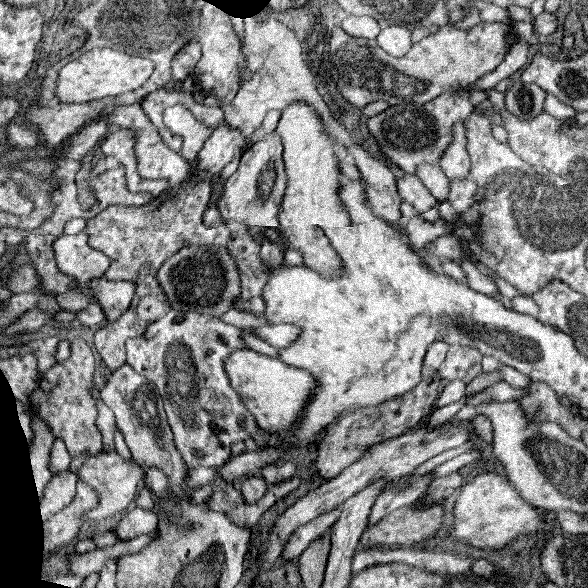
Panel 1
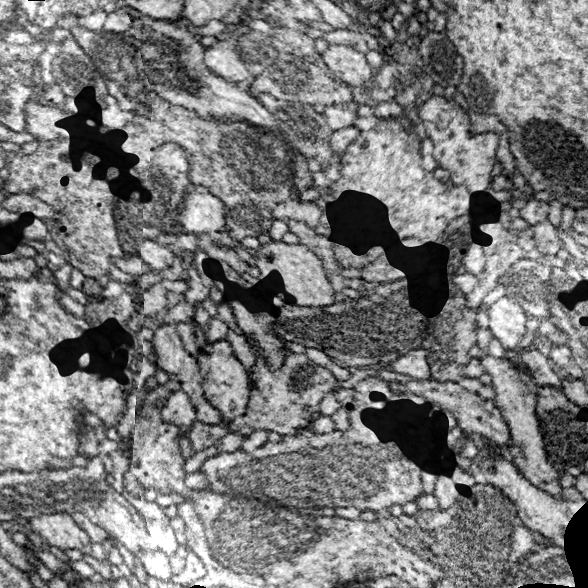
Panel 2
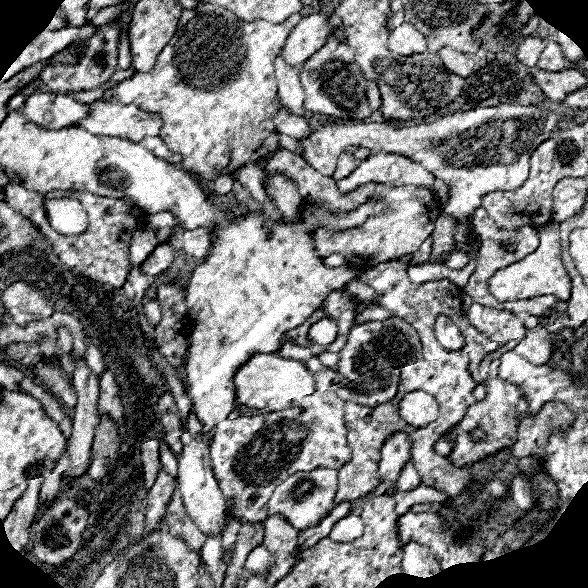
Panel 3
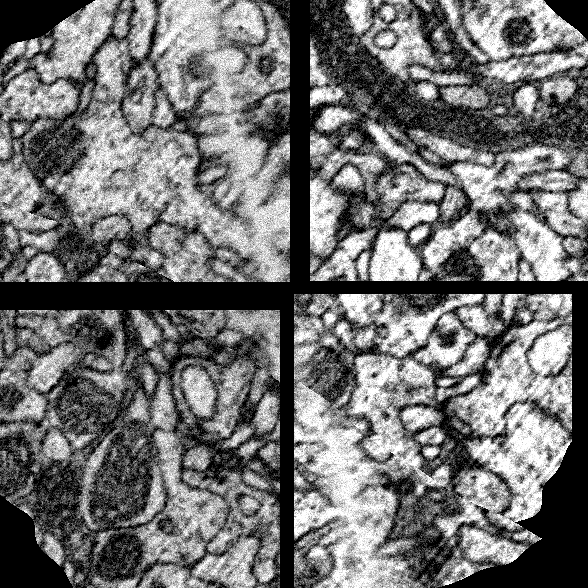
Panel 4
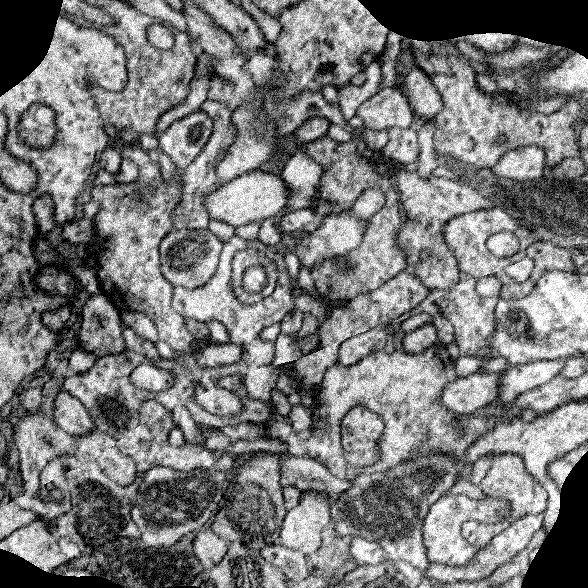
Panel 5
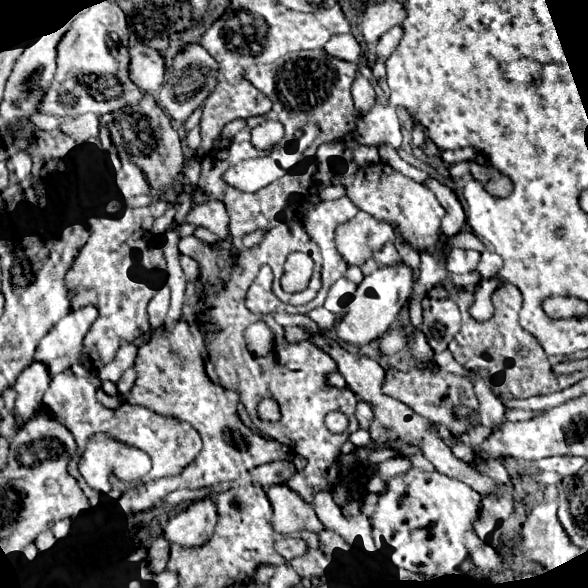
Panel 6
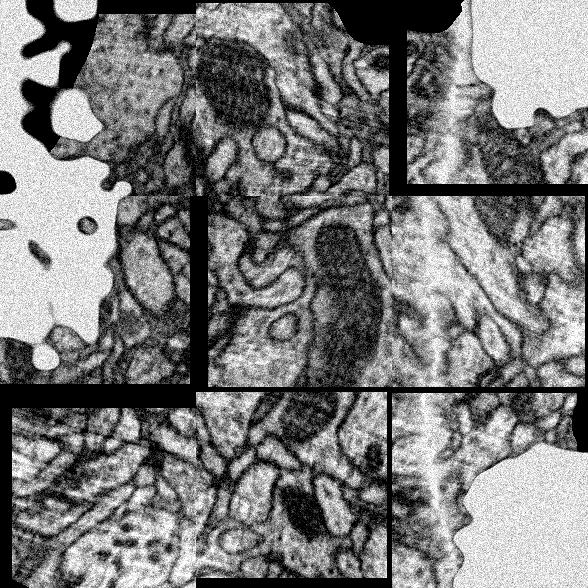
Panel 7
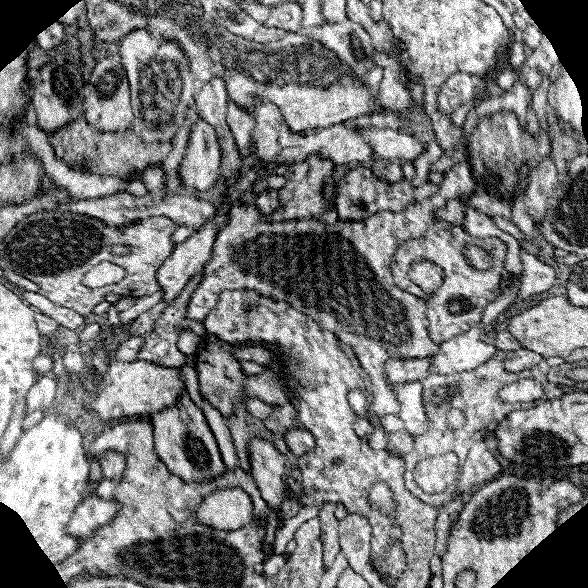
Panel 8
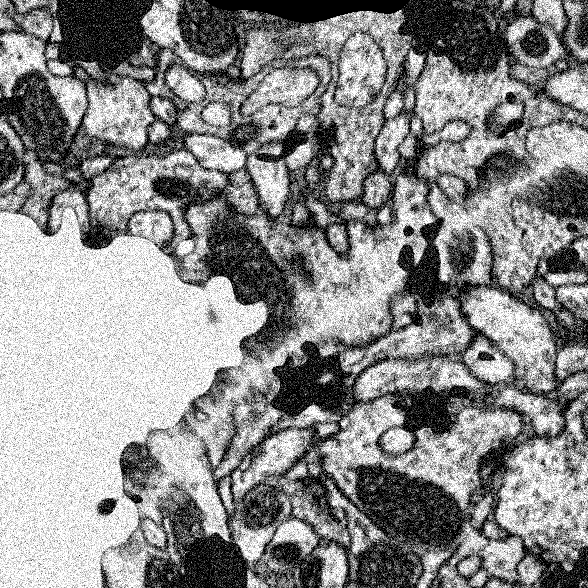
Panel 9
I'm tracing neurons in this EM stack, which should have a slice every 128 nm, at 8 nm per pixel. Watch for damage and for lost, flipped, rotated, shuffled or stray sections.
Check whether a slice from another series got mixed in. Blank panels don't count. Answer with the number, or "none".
2

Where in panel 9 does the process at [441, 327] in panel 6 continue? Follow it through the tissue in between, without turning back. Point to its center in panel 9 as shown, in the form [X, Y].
[465, 259]

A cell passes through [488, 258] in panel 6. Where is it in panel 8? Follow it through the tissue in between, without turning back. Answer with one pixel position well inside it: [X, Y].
[92, 514]

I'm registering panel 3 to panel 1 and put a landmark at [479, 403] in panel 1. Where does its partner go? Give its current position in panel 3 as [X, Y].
[115, 249]

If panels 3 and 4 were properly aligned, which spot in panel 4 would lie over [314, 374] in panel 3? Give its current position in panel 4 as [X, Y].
[343, 300]

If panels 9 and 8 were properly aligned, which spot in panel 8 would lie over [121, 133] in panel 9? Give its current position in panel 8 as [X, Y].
[521, 317]

